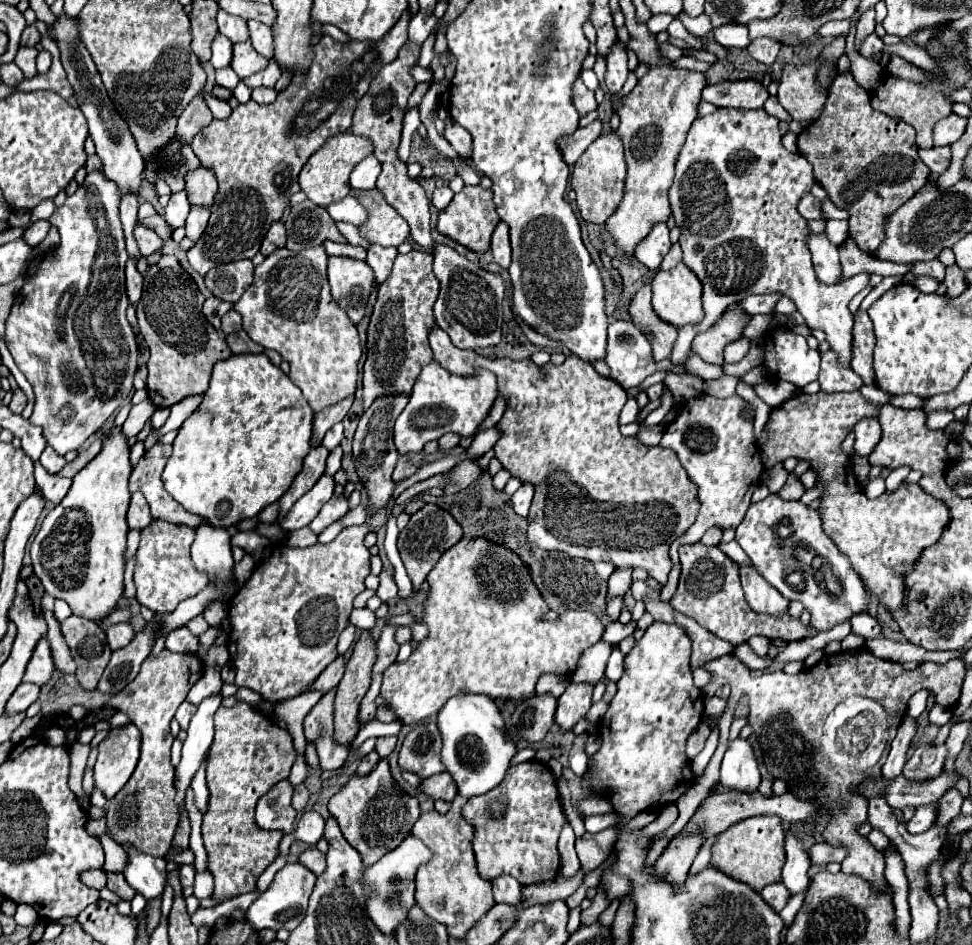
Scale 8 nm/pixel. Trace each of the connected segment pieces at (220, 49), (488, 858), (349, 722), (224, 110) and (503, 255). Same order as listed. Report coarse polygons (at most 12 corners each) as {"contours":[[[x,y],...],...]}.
{"contours":[[[218,33],[212,43],[212,59],[218,67],[230,65],[232,41]],[[542,761],[464,807],[478,873],[520,885],[560,871],[564,823]],[[374,639],[356,641],[334,697],[334,741],[350,747],[370,687]],[[204,93],[206,105],[216,119],[230,117],[232,109],[226,101]],[[498,223],[492,235],[494,261],[510,267],[510,227]]]}

